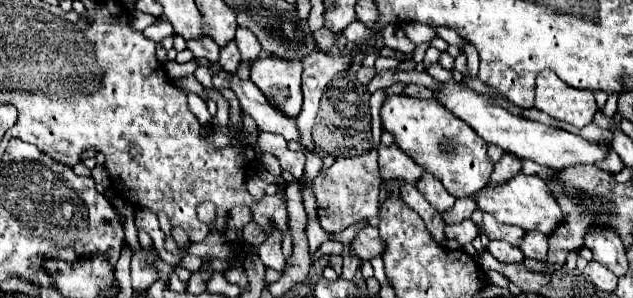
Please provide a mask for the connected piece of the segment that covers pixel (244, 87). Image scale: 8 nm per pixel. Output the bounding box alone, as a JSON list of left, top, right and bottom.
[231,74,299,142]

